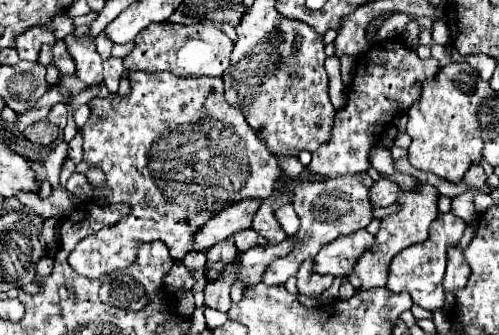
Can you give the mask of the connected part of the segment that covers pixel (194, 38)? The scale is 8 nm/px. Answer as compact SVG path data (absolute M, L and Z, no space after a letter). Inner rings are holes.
M162 22L148 26L142 30L142 34L136 38L134 50L124 56L124 68L128 72L144 70L144 72L172 72L176 76L190 76L190 78L200 78L200 76L222 76L226 66L230 64L230 52L232 52L232 42L230 38L216 28L214 24L174 24Z

